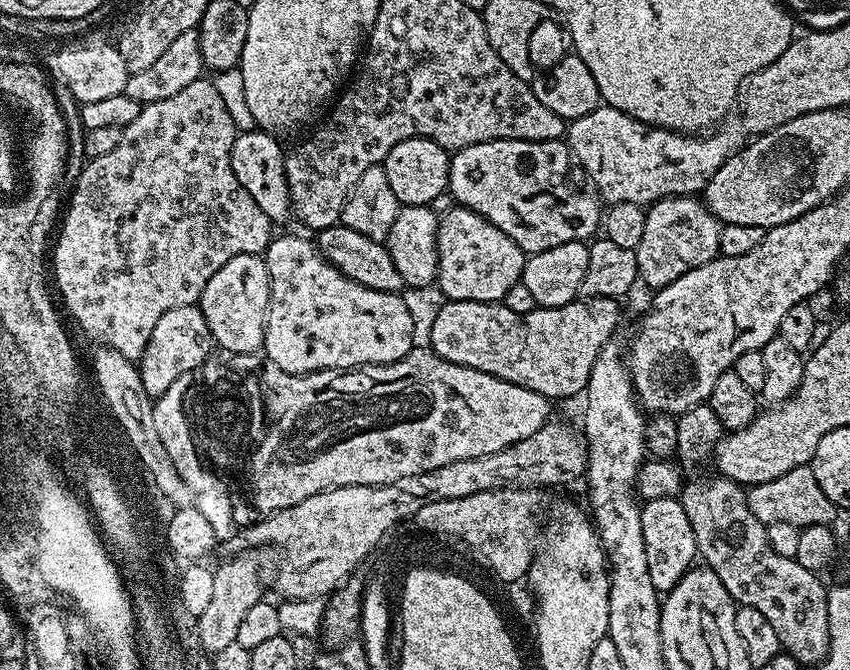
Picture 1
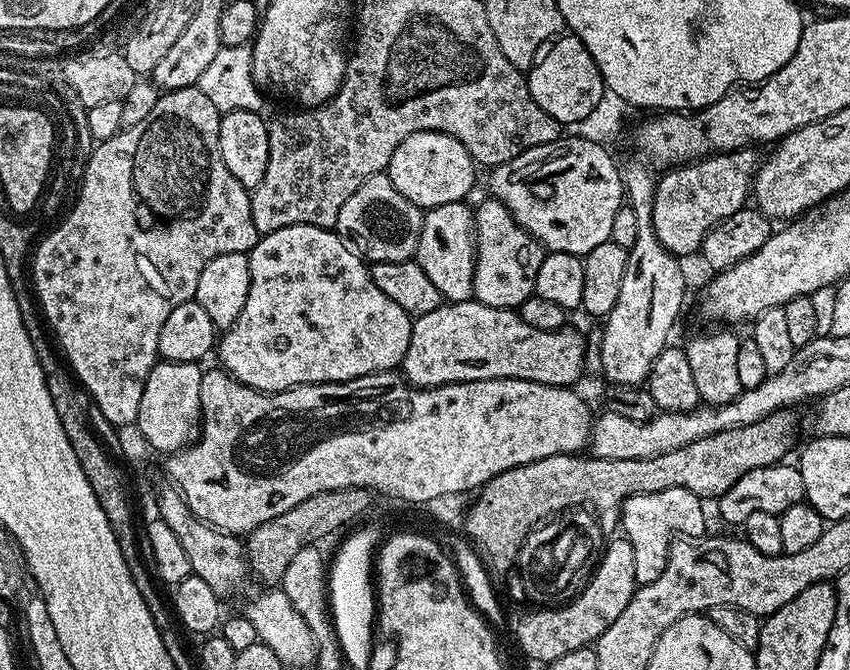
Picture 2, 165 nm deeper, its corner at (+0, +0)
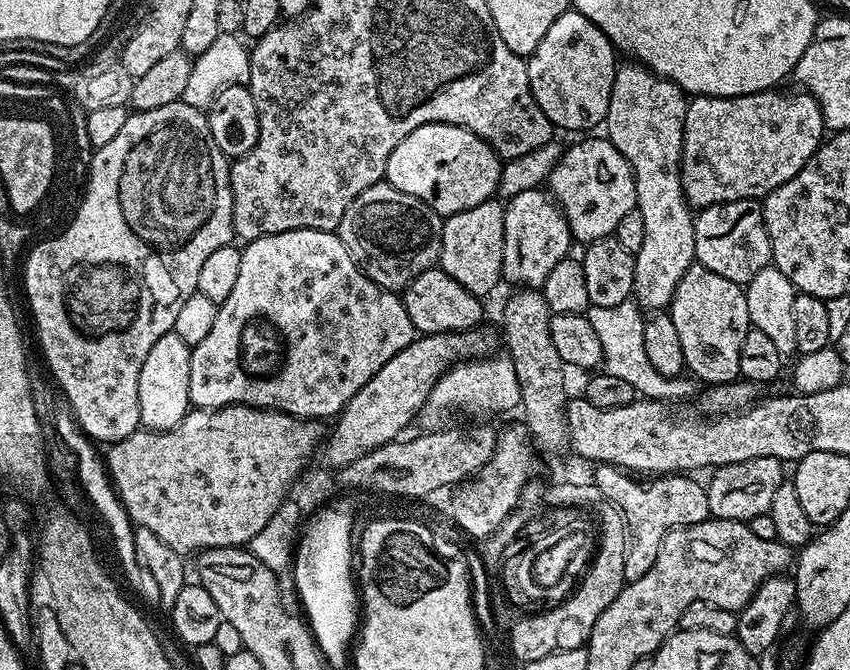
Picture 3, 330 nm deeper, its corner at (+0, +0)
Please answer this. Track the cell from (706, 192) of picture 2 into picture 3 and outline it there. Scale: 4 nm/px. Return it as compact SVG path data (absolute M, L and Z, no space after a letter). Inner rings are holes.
M769 90L745 96L692 96L688 101L680 177L682 190L693 210L725 204L731 200L760 200L778 186L790 182L810 162L826 139L822 110L803 90Z

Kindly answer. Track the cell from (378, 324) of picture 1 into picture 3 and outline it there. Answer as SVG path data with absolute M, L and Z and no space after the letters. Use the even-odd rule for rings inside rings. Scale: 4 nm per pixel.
M299 228L282 234L270 234L257 240L249 240L243 245L240 257L242 266L238 270L238 279L234 281L234 290L230 290L230 298L218 305L214 326L210 334L202 338L202 342L194 345L190 358L190 405L192 408L225 408L231 404L245 404L251 408L273 408L276 412L285 412L305 420L323 421L324 416L335 417L402 350L414 339L414 329L410 322L410 314L406 314L403 299L395 291L379 288L364 271L356 265L354 258L346 250L336 232L323 232Z

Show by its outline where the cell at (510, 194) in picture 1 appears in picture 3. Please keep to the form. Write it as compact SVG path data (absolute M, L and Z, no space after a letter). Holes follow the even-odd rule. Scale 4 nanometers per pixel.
M580 138L577 144L572 144L569 148L565 147L560 154L560 161L554 166L554 170L549 174L546 181L546 188L549 193L554 197L557 204L560 205L560 209L564 212L566 222L570 226L572 231L573 241L591 242L594 240L601 240L603 236L613 235L618 226L618 222L625 214L630 214L630 210L636 206L636 187L634 186L634 174L632 173L631 166L626 162L626 158L622 158L622 154L618 154L618 150L609 142L606 138L600 138L600 140L584 140L588 138Z

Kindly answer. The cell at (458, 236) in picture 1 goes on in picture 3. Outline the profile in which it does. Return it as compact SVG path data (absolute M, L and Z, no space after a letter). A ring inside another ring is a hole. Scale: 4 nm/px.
M543 187L523 190L504 204L504 237L502 238L503 279L512 286L543 289L550 270L558 262L569 259L568 247L573 247L572 231L563 210Z

